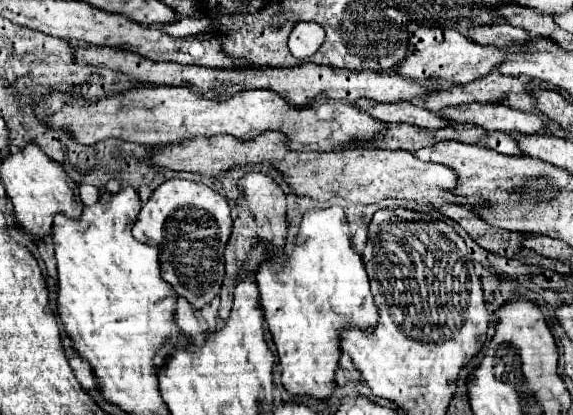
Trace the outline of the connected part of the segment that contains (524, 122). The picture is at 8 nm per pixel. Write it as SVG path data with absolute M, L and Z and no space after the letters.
M460 104L438 112L448 122L478 124L484 130L500 132L548 132L544 120L536 114L524 114L504 104Z

